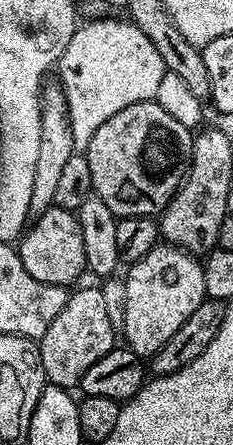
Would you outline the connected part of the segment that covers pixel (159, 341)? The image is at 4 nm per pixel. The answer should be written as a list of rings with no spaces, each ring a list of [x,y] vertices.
[[[159,245],[152,248],[140,261],[129,264],[127,271],[130,272],[125,272],[124,278],[128,289],[128,309],[125,310],[121,334],[126,337],[124,343],[130,350],[143,357],[151,357],[184,325],[184,321],[191,317],[196,307],[207,300],[204,269],[202,263],[189,251],[181,251],[178,247],[169,245]]]

